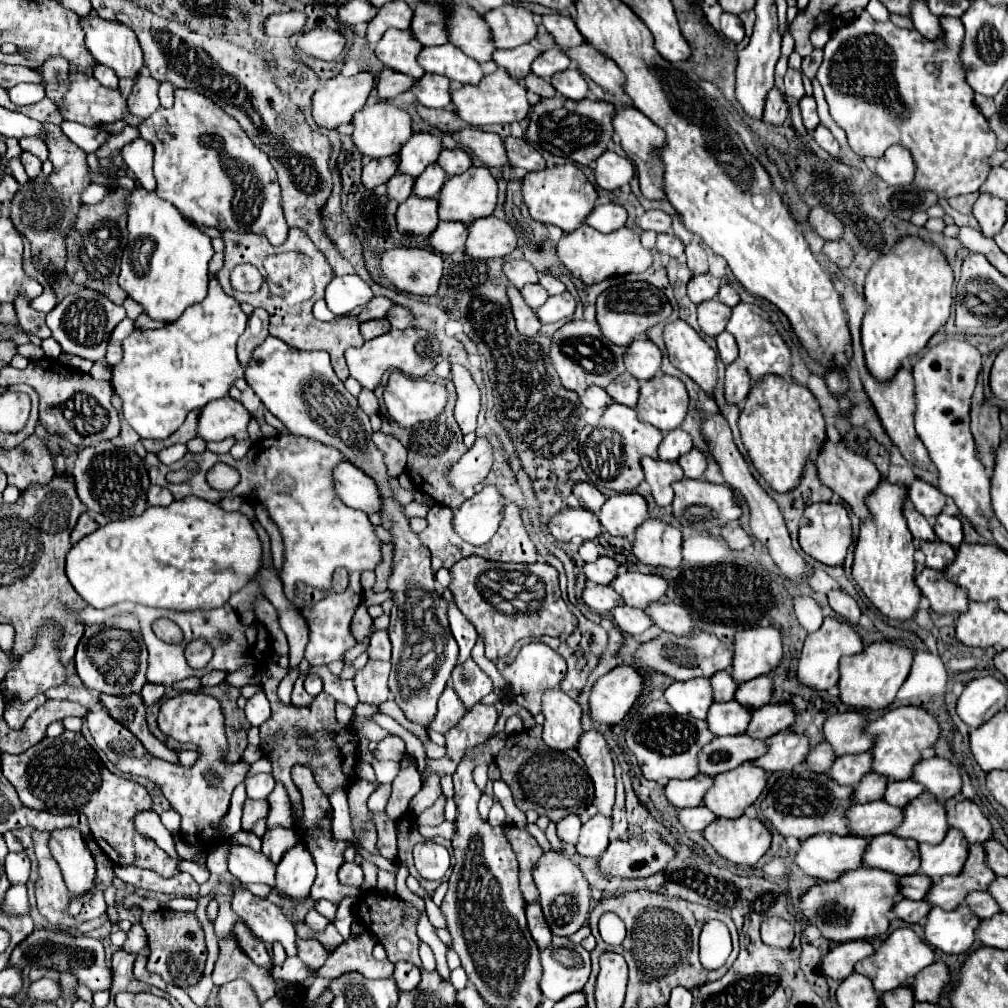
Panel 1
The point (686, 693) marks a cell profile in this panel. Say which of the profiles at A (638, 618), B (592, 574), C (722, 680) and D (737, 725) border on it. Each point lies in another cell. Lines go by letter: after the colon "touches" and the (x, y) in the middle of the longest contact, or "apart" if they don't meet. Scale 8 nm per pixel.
A: apart
B: apart
C: touches (711, 689)
D: touches (708, 710)

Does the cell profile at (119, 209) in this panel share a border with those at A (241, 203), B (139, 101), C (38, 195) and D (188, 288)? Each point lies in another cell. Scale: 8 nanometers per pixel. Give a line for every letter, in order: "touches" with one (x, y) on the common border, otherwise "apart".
A: apart
B: apart
C: touches (65, 241)
D: touches (123, 248)

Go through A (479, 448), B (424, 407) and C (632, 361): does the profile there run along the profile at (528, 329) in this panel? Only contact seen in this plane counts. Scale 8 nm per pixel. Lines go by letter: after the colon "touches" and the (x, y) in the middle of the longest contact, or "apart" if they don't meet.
A: apart
B: apart
C: apart

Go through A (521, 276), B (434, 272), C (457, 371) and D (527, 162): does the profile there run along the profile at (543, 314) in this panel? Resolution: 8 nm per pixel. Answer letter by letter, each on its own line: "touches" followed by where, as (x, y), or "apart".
A: apart
B: apart
C: apart
D: apart

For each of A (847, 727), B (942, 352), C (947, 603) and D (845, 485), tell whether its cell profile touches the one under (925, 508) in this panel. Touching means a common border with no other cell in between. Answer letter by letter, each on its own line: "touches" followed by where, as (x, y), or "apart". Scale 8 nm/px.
A: apart
B: touches (941, 492)
C: apart
D: apart

